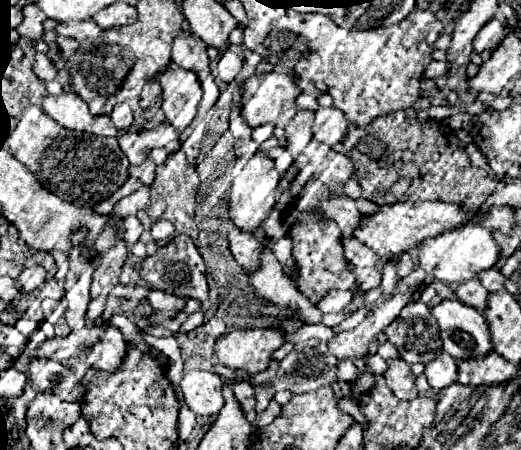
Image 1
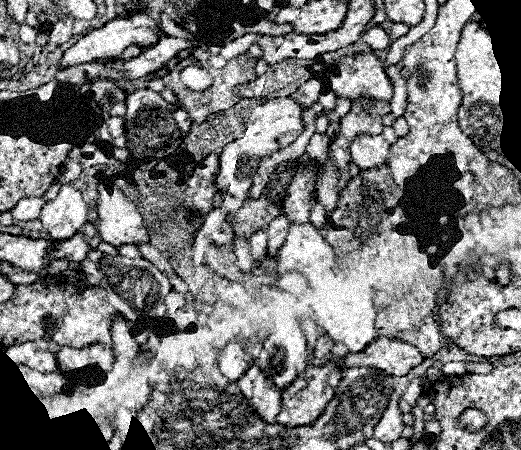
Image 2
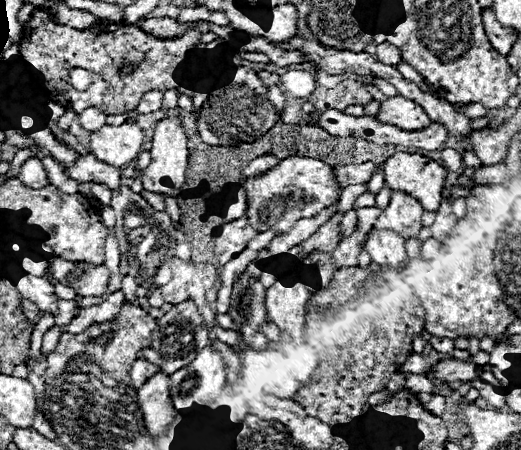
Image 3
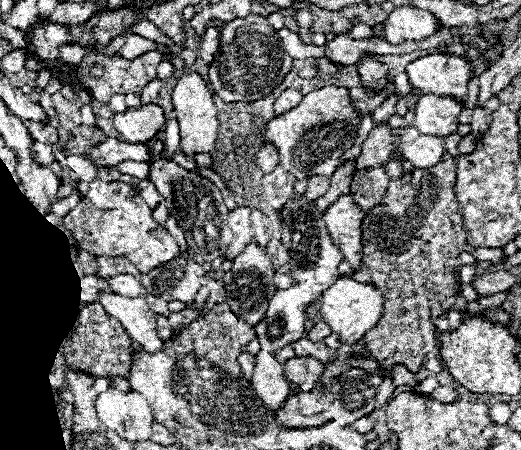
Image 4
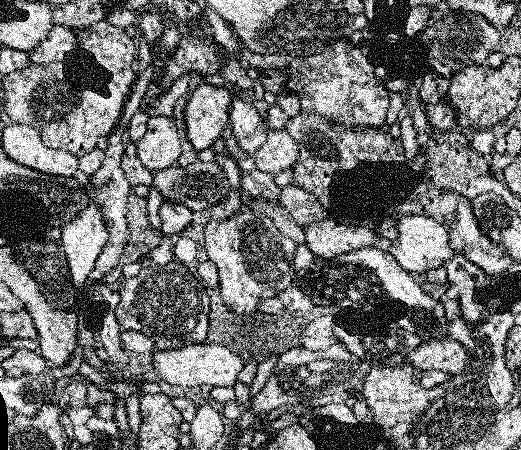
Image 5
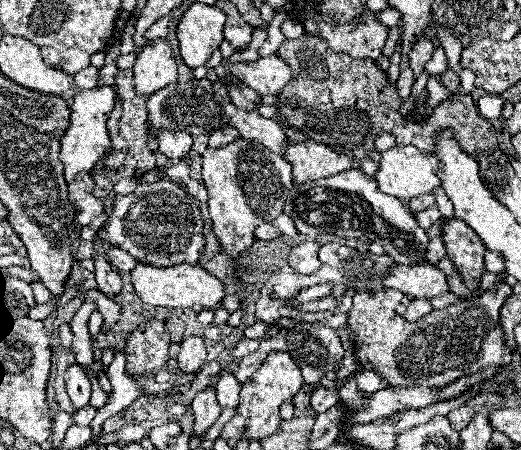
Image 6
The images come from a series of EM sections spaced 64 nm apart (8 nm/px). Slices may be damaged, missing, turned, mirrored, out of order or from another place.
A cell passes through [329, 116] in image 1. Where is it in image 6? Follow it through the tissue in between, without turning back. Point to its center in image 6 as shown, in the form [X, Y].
[267, 76]

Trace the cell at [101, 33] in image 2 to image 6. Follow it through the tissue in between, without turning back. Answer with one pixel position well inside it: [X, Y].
[88, 137]

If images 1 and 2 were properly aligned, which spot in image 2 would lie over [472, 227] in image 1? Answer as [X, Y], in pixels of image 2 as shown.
[377, 320]

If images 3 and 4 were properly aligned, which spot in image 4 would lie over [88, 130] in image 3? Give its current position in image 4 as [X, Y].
[112, 115]

